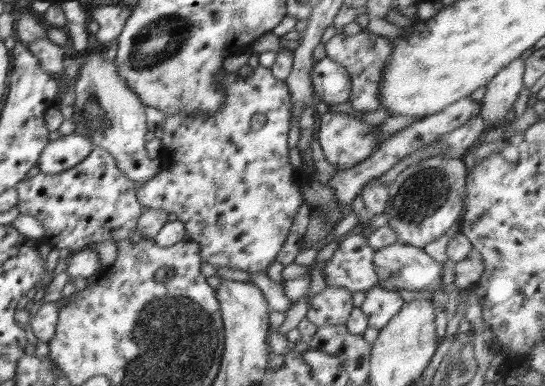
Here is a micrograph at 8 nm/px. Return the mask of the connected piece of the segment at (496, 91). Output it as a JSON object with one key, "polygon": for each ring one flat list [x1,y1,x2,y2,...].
{"polygon":[[517,57,485,85,486,93,481,101,480,117,485,121,487,128,499,125,512,115,513,105,524,89,524,66,525,59]]}

